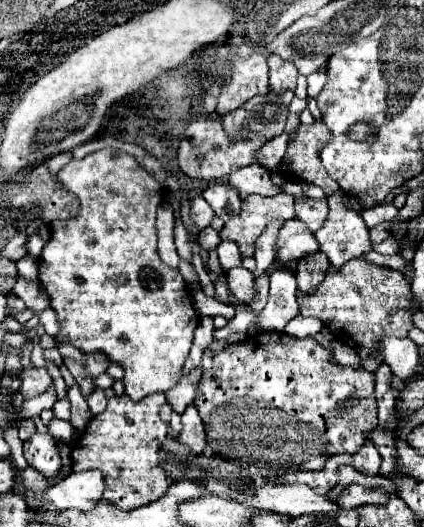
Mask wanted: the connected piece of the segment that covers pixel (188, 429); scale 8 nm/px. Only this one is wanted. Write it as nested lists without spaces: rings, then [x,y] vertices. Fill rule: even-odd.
[[[189,405],[181,417],[183,417],[183,431],[179,433],[179,441],[187,443],[193,453],[203,453],[207,445],[205,429],[195,405]]]

